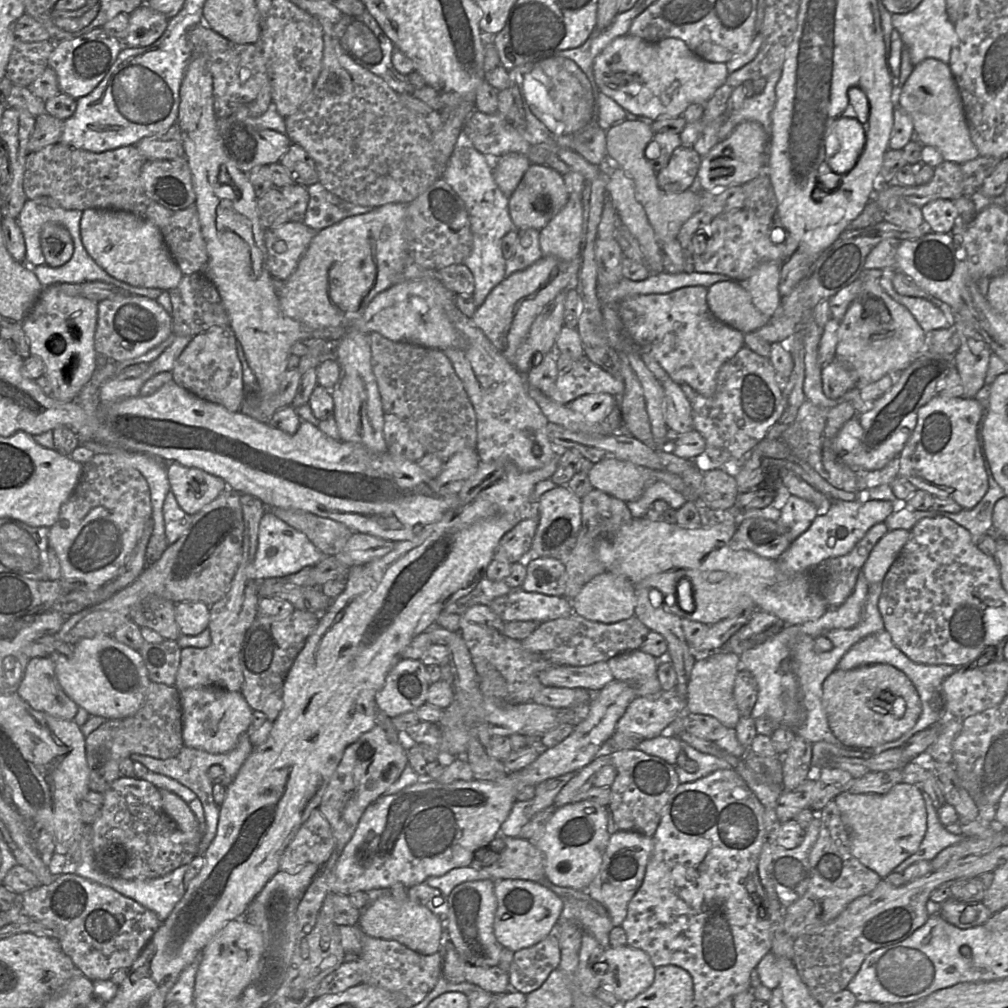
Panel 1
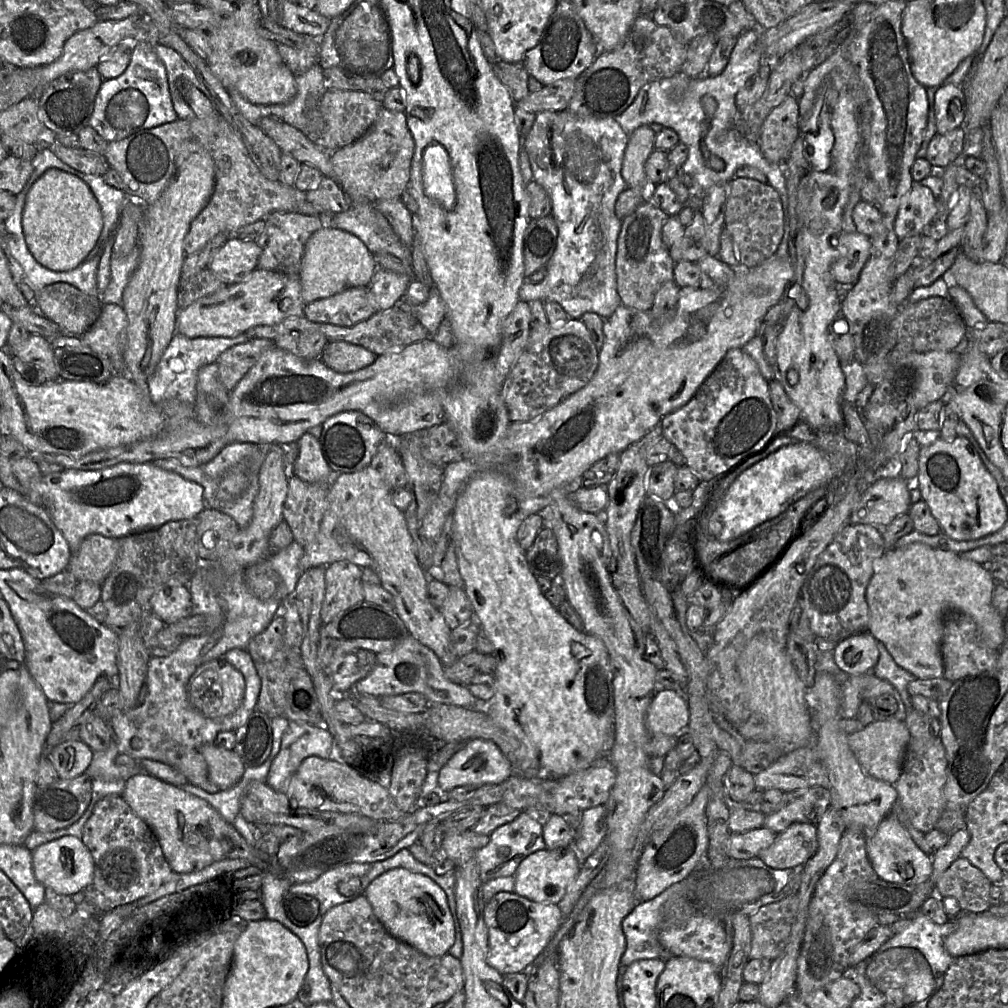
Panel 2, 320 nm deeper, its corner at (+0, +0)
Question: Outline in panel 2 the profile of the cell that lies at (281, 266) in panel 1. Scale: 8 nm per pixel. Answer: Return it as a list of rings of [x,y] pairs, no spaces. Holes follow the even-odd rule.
[[[236,235],[230,238],[212,256],[207,268],[225,285],[241,282],[248,277],[258,265],[261,248],[256,241],[241,240]]]

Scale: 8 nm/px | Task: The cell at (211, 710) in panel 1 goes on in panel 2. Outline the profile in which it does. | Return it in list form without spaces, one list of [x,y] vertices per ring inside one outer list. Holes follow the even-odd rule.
[[[222,656],[198,667],[187,684],[187,697],[192,708],[200,714],[220,718],[232,714],[240,707],[245,690],[243,674]]]

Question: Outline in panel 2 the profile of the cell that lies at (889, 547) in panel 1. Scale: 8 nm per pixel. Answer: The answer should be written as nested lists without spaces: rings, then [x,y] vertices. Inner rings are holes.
[[[920,542],[885,550],[884,554],[874,562],[873,575],[866,589],[866,601],[869,607],[867,632],[880,641],[894,661],[913,674],[916,679],[943,677],[941,641],[944,616],[947,611],[957,610],[971,617],[976,623],[981,639],[990,648],[1000,649],[1005,642],[1002,618],[992,604],[995,583],[985,565],[963,559],[952,551],[932,548]]]

